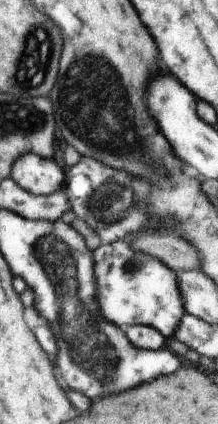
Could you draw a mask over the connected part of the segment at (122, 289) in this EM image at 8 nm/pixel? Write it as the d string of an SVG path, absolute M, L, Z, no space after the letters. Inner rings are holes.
M127 240L99 245L95 249L99 312L120 328L146 325L155 328L164 338L172 337L185 316L184 298L176 271L150 254L128 244Z

